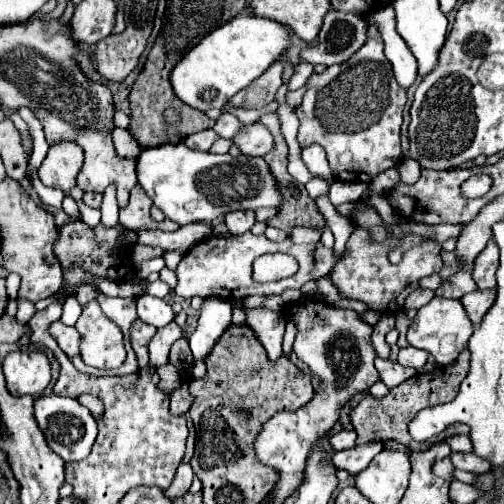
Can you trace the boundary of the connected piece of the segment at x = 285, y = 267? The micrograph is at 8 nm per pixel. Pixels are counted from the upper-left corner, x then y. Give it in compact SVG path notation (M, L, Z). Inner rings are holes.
M281 254L281 256L259 256L253 264L253 278L257 282L275 282L281 278L289 278L297 272L299 264L293 260L293 256Z

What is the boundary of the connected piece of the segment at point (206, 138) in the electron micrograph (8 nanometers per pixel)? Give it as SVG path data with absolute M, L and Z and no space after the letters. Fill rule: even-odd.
M203 130L203 132L197 132L197 134L187 136L183 142L189 148L197 148L197 150L207 152L215 140L217 140L217 134L213 130Z

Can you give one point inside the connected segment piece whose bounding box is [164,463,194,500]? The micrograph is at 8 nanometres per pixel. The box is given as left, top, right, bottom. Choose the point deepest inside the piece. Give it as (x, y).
(184, 476)

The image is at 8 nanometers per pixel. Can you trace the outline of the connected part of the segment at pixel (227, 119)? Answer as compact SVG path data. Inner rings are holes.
M224 113L217 118L217 121L213 127L213 130L221 136L221 138L227 138L227 140L233 140L237 136L237 132L241 132L245 126L230 113Z

